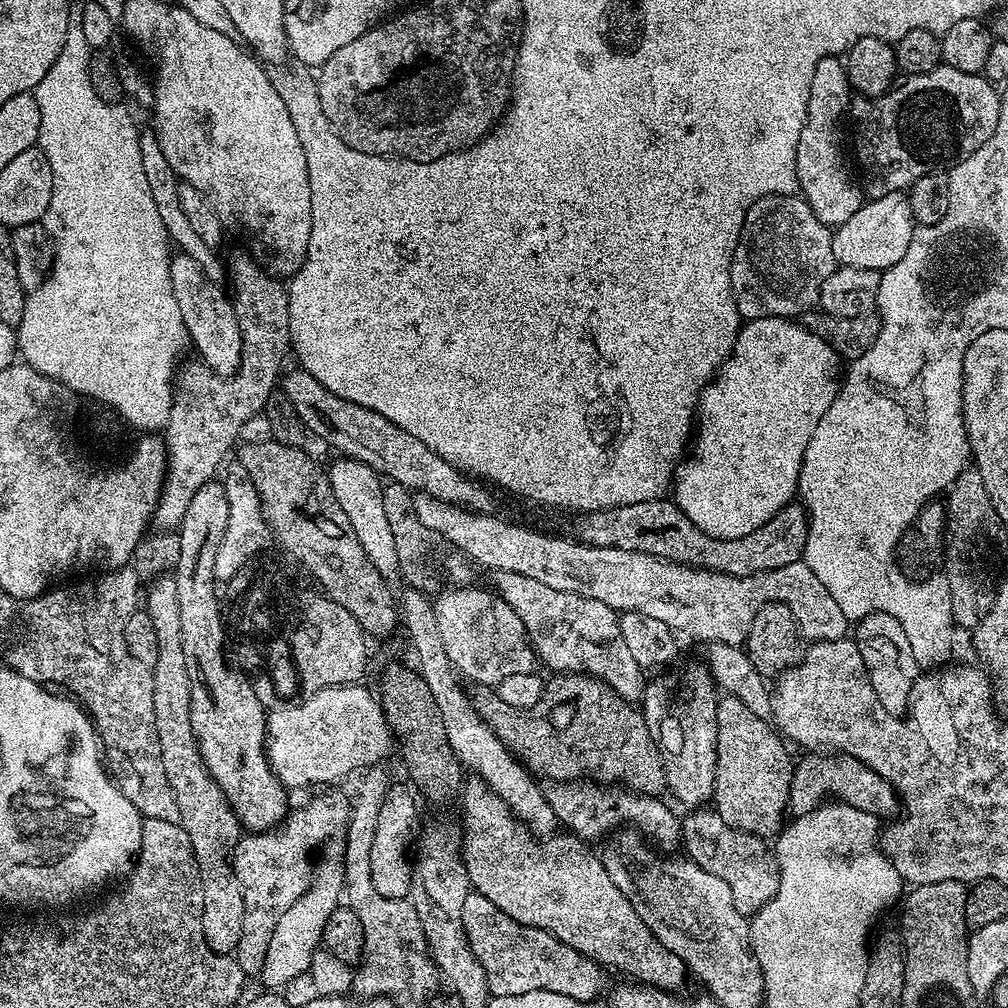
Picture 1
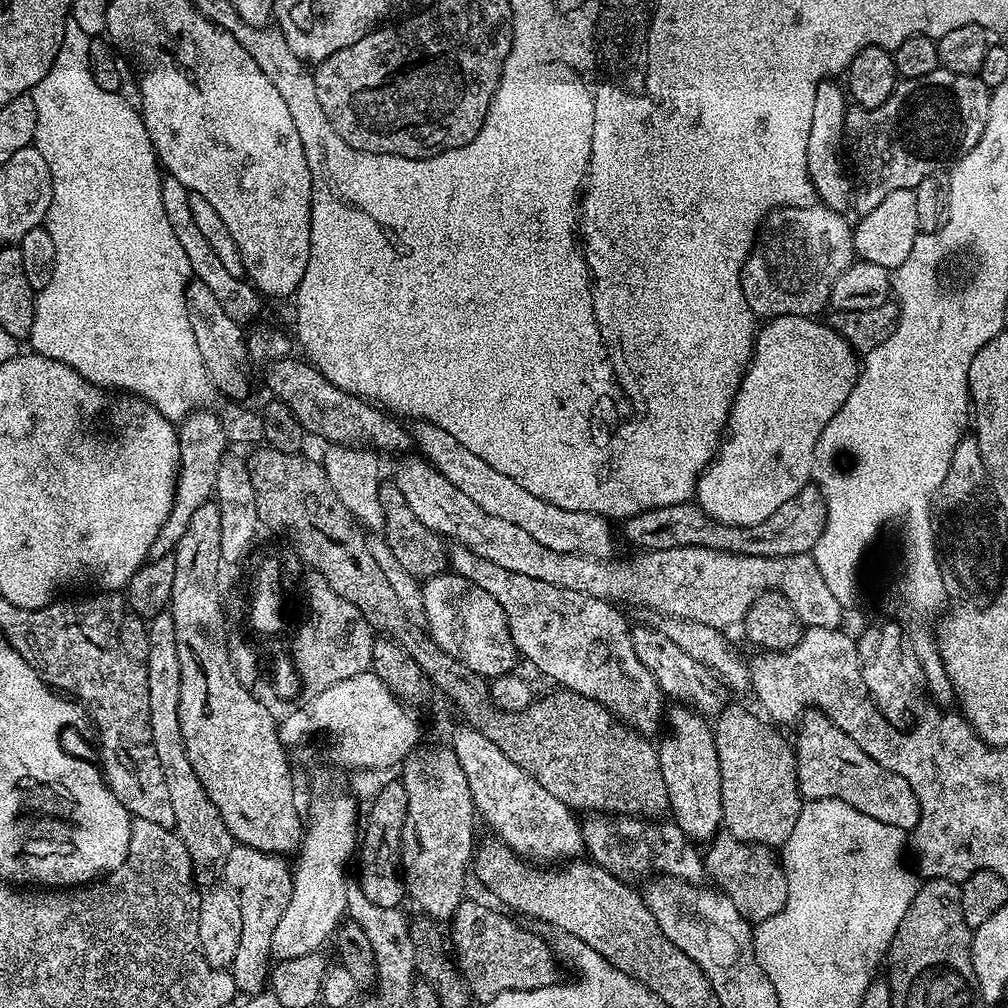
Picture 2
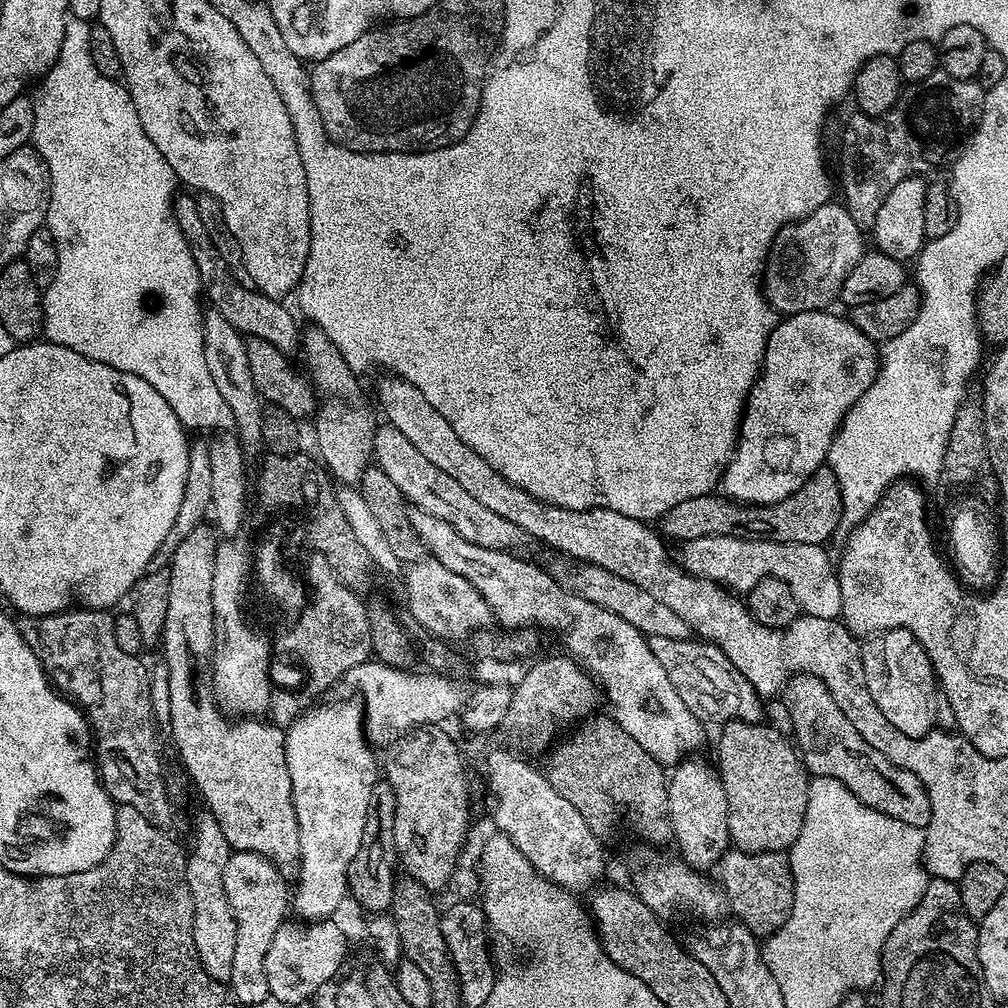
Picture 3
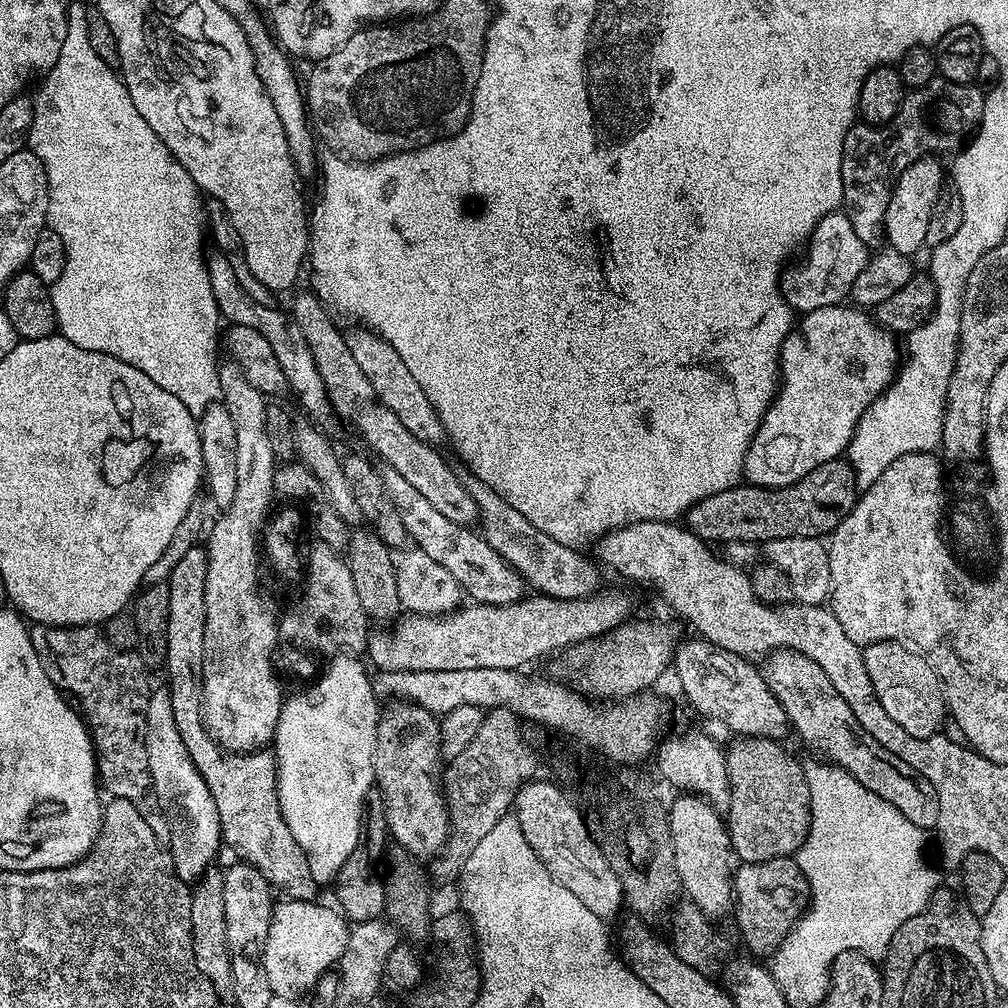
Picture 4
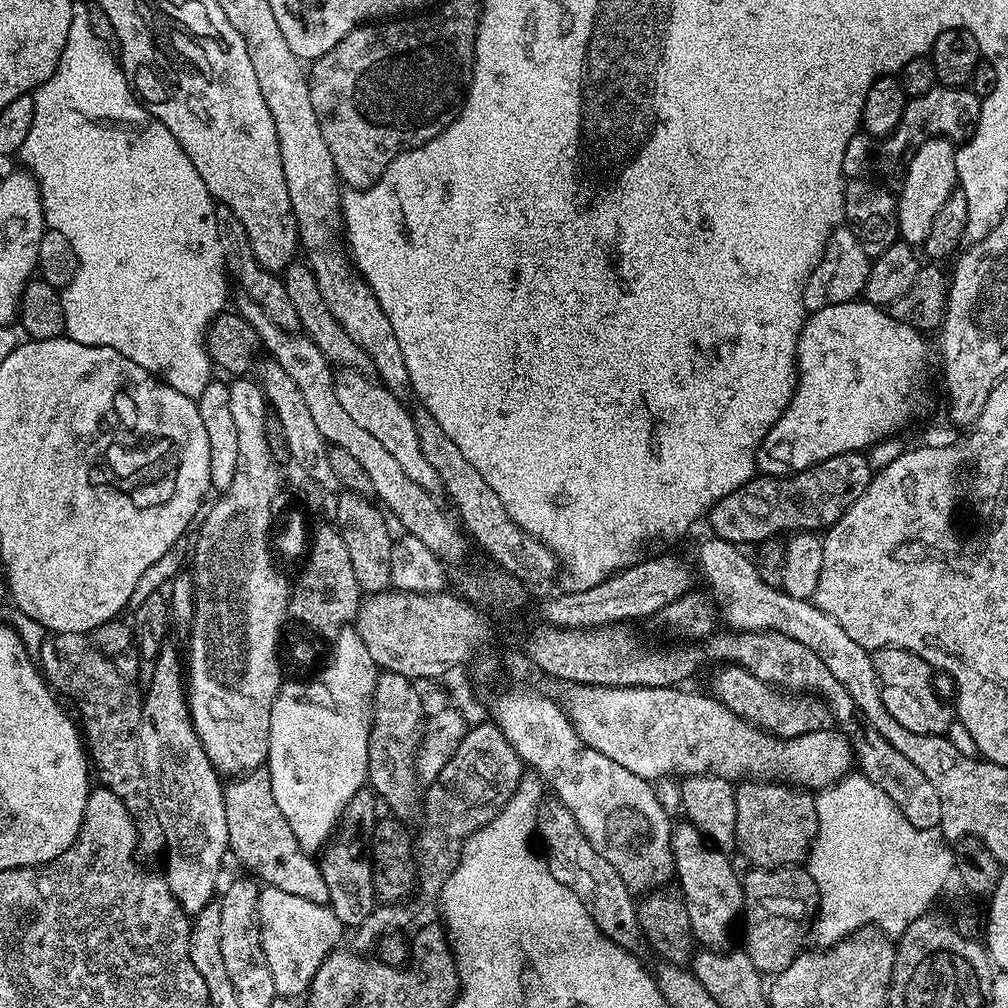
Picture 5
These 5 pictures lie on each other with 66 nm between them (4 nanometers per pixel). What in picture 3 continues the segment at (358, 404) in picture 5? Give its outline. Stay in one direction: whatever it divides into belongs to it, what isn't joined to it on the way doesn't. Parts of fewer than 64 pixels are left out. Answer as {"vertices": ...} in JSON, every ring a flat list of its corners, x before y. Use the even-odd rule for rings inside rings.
{"vertices":[[391,426,377,427,372,434,372,455,375,467,382,469,390,482,398,486,398,490,405,501,413,508,420,508,426,514,432,514,434,518,442,518,442,522,450,522,466,542,474,542,474,546,486,546,490,550,509,552,516,550,522,539,522,533,513,522,508,522,499,514,494,514,486,506,482,506,449,475,434,466,429,459,421,455,417,449,398,430]]}

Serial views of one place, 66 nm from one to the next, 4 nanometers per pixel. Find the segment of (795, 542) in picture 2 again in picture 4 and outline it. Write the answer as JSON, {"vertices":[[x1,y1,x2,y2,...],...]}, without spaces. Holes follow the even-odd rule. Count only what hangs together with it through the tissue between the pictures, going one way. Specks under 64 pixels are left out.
{"vertices":[[837,458,815,467,798,483,784,488,757,488,755,484,741,483,727,488,710,498,702,498,686,513,686,527,707,542,713,540,747,540,759,545,766,540,788,537,814,537,831,535,844,520,858,496,855,472,850,463]]}

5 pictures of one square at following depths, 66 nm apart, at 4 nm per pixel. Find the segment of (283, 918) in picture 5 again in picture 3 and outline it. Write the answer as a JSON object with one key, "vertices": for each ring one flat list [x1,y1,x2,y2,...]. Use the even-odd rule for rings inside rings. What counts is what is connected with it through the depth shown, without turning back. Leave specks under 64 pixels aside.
{"vertices":[[329,918,300,926,304,928,281,926,278,934,274,934,266,954,266,982,271,999,296,1006,310,999,323,984,337,979,336,971,343,966,348,952,348,940,336,922]]}

